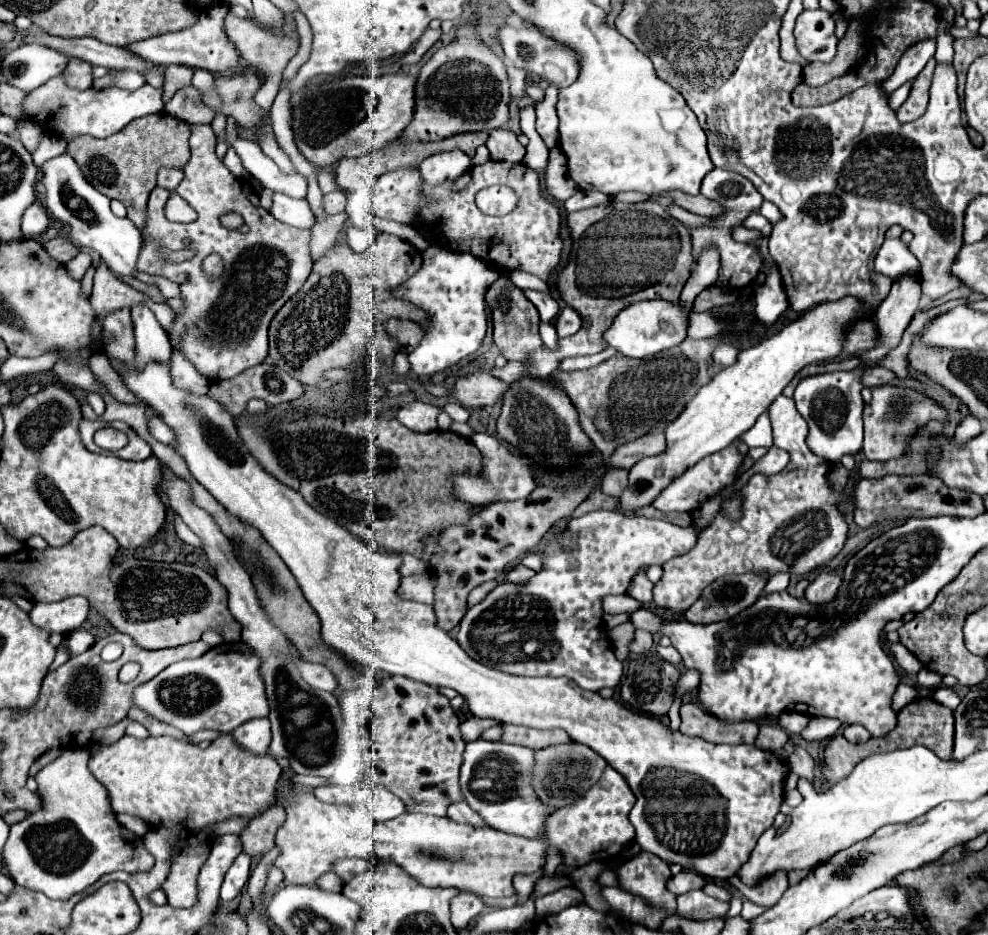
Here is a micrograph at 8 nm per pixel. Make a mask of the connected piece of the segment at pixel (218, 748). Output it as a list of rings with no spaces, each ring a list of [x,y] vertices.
[[[230,734],[218,736],[208,748],[200,748],[196,744],[170,736],[150,736],[144,740],[134,736],[122,736],[116,744],[100,746],[94,756],[90,756],[88,768],[94,778],[108,790],[110,806],[116,814],[124,812],[148,822],[150,828],[166,828],[172,832],[170,874],[160,886],[168,898],[168,906],[172,908],[190,908],[196,904],[196,876],[200,872],[200,866],[210,856],[212,844],[216,840],[216,836],[210,834],[210,828],[232,816],[254,818],[262,814],[276,800],[276,782],[282,772],[272,756],[256,756],[242,750]]]

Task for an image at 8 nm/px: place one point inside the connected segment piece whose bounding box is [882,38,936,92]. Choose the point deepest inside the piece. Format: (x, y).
(916, 57)

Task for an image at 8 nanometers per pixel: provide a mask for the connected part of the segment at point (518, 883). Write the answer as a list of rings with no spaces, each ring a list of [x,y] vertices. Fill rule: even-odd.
[[[542,870],[536,872],[536,874],[516,874],[514,876],[514,888],[516,888],[516,894],[518,894],[518,902],[516,904],[524,904],[534,888],[534,882],[542,876]]]

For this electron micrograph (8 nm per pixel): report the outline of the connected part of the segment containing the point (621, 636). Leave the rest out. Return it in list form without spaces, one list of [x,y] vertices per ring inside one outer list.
[[[630,622],[618,624],[616,628],[610,630],[610,640],[614,648],[618,648],[618,654],[616,654],[618,660],[624,660],[628,656],[628,644],[632,642],[632,636],[634,636],[634,626]]]

